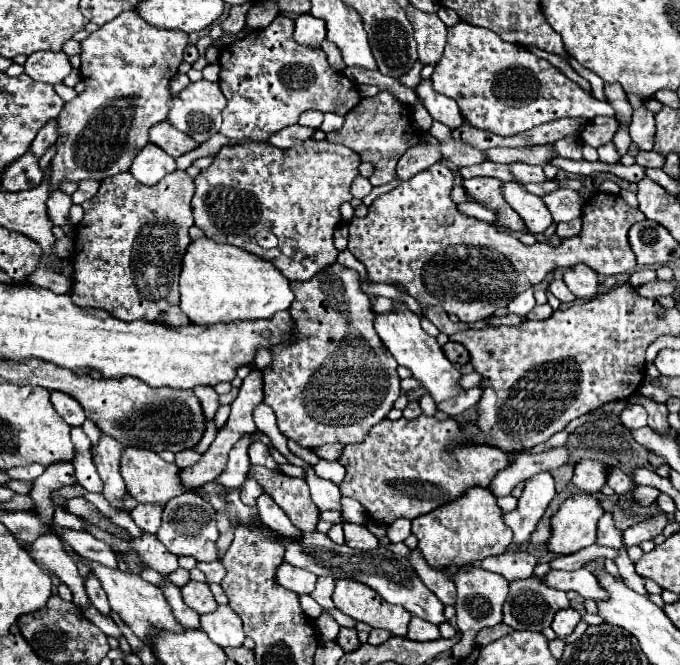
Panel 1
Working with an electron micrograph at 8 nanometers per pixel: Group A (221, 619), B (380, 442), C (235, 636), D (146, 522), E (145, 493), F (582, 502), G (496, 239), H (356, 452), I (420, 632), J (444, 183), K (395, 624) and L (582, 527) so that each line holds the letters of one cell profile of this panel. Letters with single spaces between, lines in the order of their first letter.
A C
B H
D
E
F L
G J
I
K

